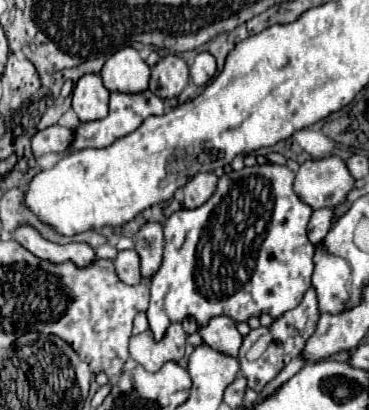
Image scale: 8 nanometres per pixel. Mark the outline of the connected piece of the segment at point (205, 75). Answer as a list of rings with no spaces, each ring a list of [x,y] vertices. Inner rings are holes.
[[[202,51],[196,55],[194,63],[190,65],[190,79],[196,83],[196,85],[206,85],[216,73],[216,61],[210,53]]]

